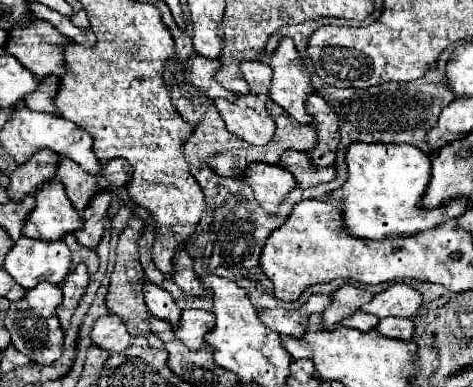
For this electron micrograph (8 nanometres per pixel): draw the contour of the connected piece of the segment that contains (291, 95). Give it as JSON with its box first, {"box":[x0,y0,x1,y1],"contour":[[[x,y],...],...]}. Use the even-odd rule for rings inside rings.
{"box":[270,39,316,123],"contour":[[[284,39],[272,55],[270,63],[274,71],[270,99],[278,103],[298,123],[312,123],[312,115],[306,111],[308,97],[316,91],[310,71],[302,65],[298,49],[292,39]]]}

